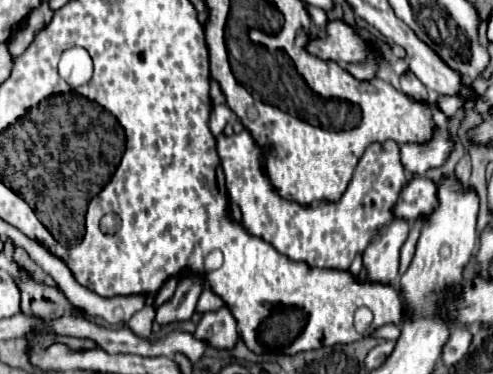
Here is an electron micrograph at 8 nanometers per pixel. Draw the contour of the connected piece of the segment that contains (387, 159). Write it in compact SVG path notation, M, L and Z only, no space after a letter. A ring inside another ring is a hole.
M247 131L231 137L221 133L217 137L217 153L225 171L225 185L231 203L241 209L245 229L253 237L261 237L263 241L271 243L291 261L303 261L309 267L339 271L349 269L355 255L363 253L373 237L395 219L393 207L409 183L405 167L399 159L399 145L395 141L371 143L359 157L353 179L337 203L313 203L309 207L289 205L289 199L283 199L263 173L263 149L253 143Z

